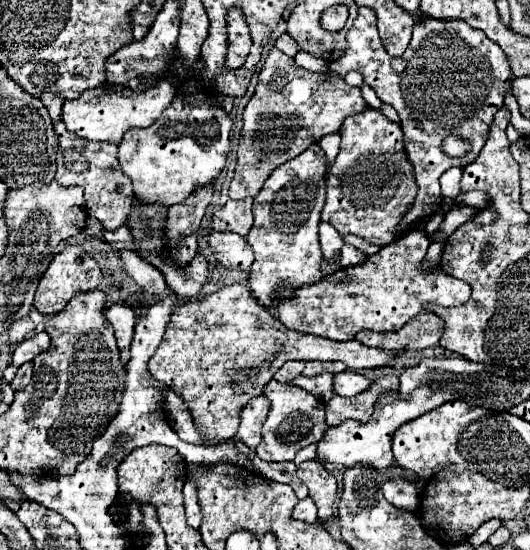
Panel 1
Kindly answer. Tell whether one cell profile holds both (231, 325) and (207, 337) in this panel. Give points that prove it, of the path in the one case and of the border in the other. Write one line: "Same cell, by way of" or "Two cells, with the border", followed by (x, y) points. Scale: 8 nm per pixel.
Same cell, by way of (220, 334)

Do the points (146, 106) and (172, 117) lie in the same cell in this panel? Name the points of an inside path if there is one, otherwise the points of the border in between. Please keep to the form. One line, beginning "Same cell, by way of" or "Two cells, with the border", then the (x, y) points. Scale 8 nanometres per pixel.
Two cells, with the border (118, 145), (122, 142), (126, 131), (130, 129), (146, 129), (146, 127), (153, 125), (160, 118), (164, 109), (167, 109), (172, 104), (177, 94)

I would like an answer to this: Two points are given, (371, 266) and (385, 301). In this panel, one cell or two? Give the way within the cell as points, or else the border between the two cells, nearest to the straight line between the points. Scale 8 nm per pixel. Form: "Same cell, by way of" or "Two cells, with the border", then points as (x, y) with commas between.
Same cell, by way of (379, 283)

